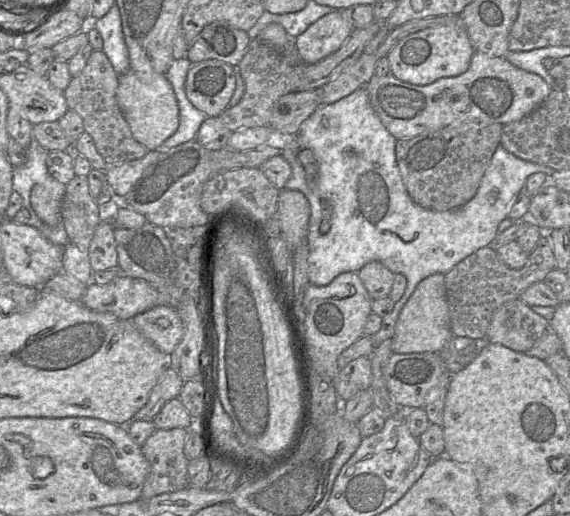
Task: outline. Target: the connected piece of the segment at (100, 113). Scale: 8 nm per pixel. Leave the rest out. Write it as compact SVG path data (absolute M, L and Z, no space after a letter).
M93 50L84 69L72 77L64 91L68 110L73 110L81 116L85 132L92 137L98 153L108 166L141 159L148 152L134 139L120 110L117 101L118 84L119 75L106 54L102 50Z

